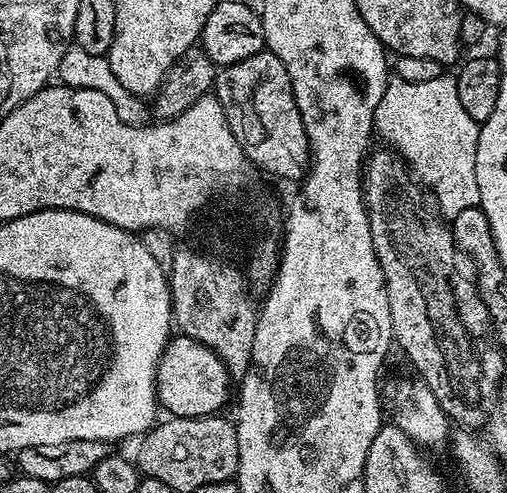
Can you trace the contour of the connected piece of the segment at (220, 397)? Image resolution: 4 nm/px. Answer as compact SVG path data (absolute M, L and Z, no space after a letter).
M175 334L158 358L158 372L154 382L158 390L158 402L163 412L173 418L204 417L221 412L230 395L232 380L226 366L212 349L200 345L192 337Z

